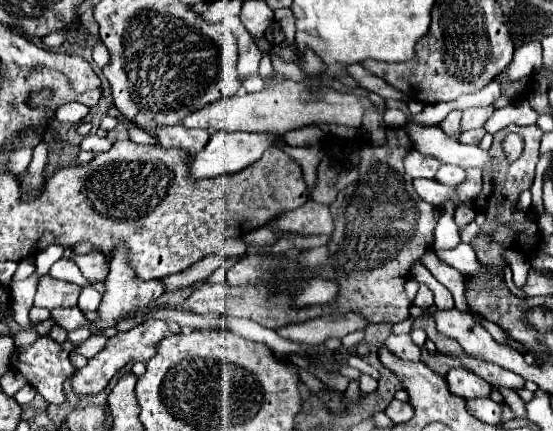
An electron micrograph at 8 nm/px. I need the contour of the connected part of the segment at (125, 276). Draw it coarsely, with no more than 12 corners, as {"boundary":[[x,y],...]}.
{"boundary":[[118,248],[94,326],[102,332],[148,308],[162,280],[140,280]]}

